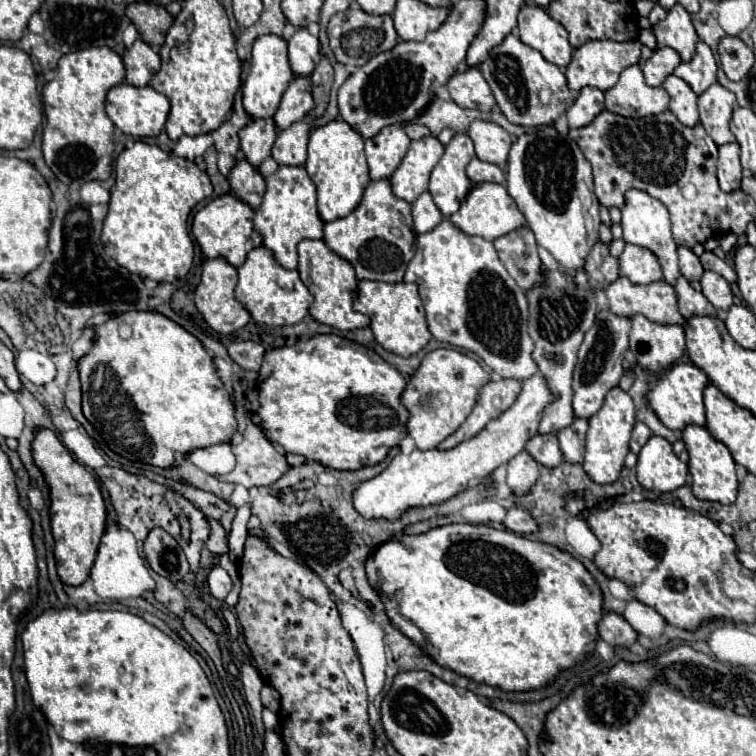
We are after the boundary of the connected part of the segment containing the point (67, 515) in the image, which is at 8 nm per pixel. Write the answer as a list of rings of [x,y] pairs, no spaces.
[[[39,430],[35,434],[33,440],[33,458],[35,464],[43,470],[45,480],[51,488],[51,528],[53,528],[53,538],[55,538],[55,560],[57,560],[57,574],[61,578],[63,584],[67,586],[79,586],[87,580],[91,566],[95,562],[97,556],[97,548],[101,544],[101,536],[105,534],[105,524],[107,524],[107,508],[99,490],[97,480],[93,478],[93,474],[89,474],[79,462],[73,460],[73,456],[67,452],[67,448],[59,442],[59,438],[55,436],[55,432],[51,430]]]

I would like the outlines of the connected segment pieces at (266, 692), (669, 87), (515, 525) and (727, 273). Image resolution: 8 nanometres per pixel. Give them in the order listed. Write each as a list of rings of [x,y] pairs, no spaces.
[[[265,684],[263,686],[263,690],[261,690],[261,700],[263,700],[263,706],[265,708],[269,708],[269,710],[273,710],[273,712],[277,712],[279,710],[279,692],[271,686],[271,684]]]
[[[669,76],[663,82],[663,88],[667,90],[671,104],[669,110],[685,124],[685,126],[695,126],[699,122],[699,114],[697,114],[697,94],[693,94],[691,86],[677,78],[677,76]]]
[[[515,506],[507,510],[507,516],[505,516],[503,524],[517,534],[533,534],[533,532],[539,530],[533,516],[527,510],[521,510],[521,508],[515,508]]]
[[[705,250],[705,252],[701,254],[701,264],[703,264],[705,270],[713,270],[713,272],[721,274],[727,282],[735,282],[735,280],[737,280],[735,270],[733,270],[725,260],[717,258],[713,252],[707,252],[707,250]]]

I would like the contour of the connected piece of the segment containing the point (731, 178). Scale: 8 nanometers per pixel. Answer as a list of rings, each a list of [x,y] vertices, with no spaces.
[[[737,142],[725,144],[719,148],[717,160],[717,178],[723,192],[731,192],[741,184],[741,162],[739,162],[739,146]]]

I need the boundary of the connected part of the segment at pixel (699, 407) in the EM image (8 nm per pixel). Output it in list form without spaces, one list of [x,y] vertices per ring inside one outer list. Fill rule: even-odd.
[[[691,362],[673,364],[645,394],[647,406],[657,414],[657,418],[671,430],[683,430],[687,424],[705,426],[705,408],[703,408],[703,388],[709,384],[707,374]]]

